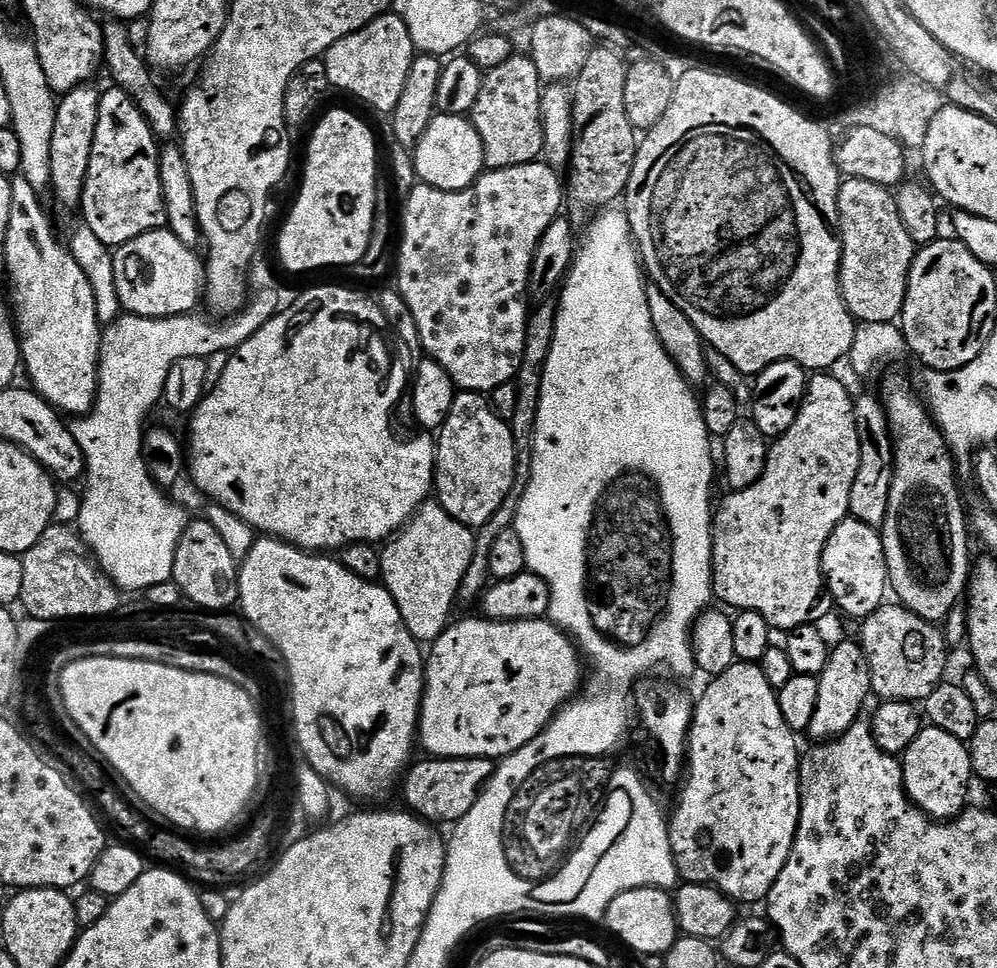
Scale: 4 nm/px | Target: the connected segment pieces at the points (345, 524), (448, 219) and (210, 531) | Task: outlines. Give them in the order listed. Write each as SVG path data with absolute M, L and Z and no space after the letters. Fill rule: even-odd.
M324 284L321 288L308 288L292 305L281 307L280 313L274 318L270 318L270 322L266 322L266 326L262 326L262 330L258 330L250 338L246 338L246 342L242 342L242 346L238 346L236 351L227 357L228 360L224 364L224 369L220 372L220 377L207 389L206 395L197 405L195 411L191 413L192 429L188 432L188 440L186 436L186 468L190 473L192 471L192 480L196 483L196 488L200 492L205 492L213 501L213 505L225 508L230 514L234 514L243 524L249 524L257 533L263 534L268 538L277 540L285 540L287 544L293 544L295 548L302 548L305 552L319 552L328 554L334 550L341 550L348 544L364 543L373 546L379 545L381 542L387 541L396 535L409 520L412 515L422 507L423 504L433 495L434 481L436 479L436 442L431 435L420 434L413 440L399 440L396 432L392 429L392 411L397 411L396 392L404 392L400 388L400 380L410 380L410 372L400 372L400 364L392 364L392 356L388 356L388 340L384 340L384 328L380 328L380 315L383 310L375 299L372 300L368 296L363 296L360 292L355 292L352 288L339 288L336 284Z
M547 162L493 168L481 174L476 183L471 184L469 188L463 188L457 192L438 190L423 182L416 182L413 186L412 193L409 194L408 201L404 204L404 237L400 240L400 273L397 274L395 283L398 285L400 297L404 299L406 306L410 306L410 314L414 314L421 349L426 353L427 359L433 360L442 366L443 370L446 370L457 389L490 394L498 386L515 381L518 366L522 366L522 350L526 346L526 326L530 315L528 279L530 278L530 266L534 262L534 250L542 234L546 234L546 226L550 226L550 222L554 222L554 218L561 215L565 204L566 188L562 183L561 173Z
M189 519L186 530L178 542L178 550L174 554L174 570L171 583L180 587L181 597L188 600L189 605L205 612L217 613L231 609L240 598L240 570L238 561L230 550L226 550L226 542L222 542L218 530L214 530L211 519Z

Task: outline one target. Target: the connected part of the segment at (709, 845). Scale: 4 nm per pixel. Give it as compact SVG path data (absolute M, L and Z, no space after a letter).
M735 662L720 676L711 677L707 681L708 689L695 701L692 713L692 726L688 729L686 745L686 776L688 781L680 792L680 805L676 813L671 813L668 826L668 837L672 847L672 857L681 881L689 884L706 884L723 892L728 899L741 904L756 904L767 901L768 891L774 886L778 874L782 874L782 866L786 866L786 858L792 849L792 843L800 821L800 758L801 749L796 749L797 733L786 726L786 718L782 718L782 710L778 706L777 689L766 682L766 674L762 674L759 663L745 664Z

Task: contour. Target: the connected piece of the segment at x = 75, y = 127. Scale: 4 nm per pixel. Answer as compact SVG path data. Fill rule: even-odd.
M88 84L59 97L54 118L54 138L50 138L50 170L52 182L50 192L64 208L75 209L80 203L80 195L86 182L86 170L90 166L90 150L94 146L94 130L98 126L98 106L101 93L95 92Z

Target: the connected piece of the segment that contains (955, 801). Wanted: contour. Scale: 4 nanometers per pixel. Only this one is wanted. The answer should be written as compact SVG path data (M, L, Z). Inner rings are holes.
M931 726L921 727L918 738L902 753L904 791L909 800L934 820L954 820L965 811L968 783L973 783L972 753L963 740Z

